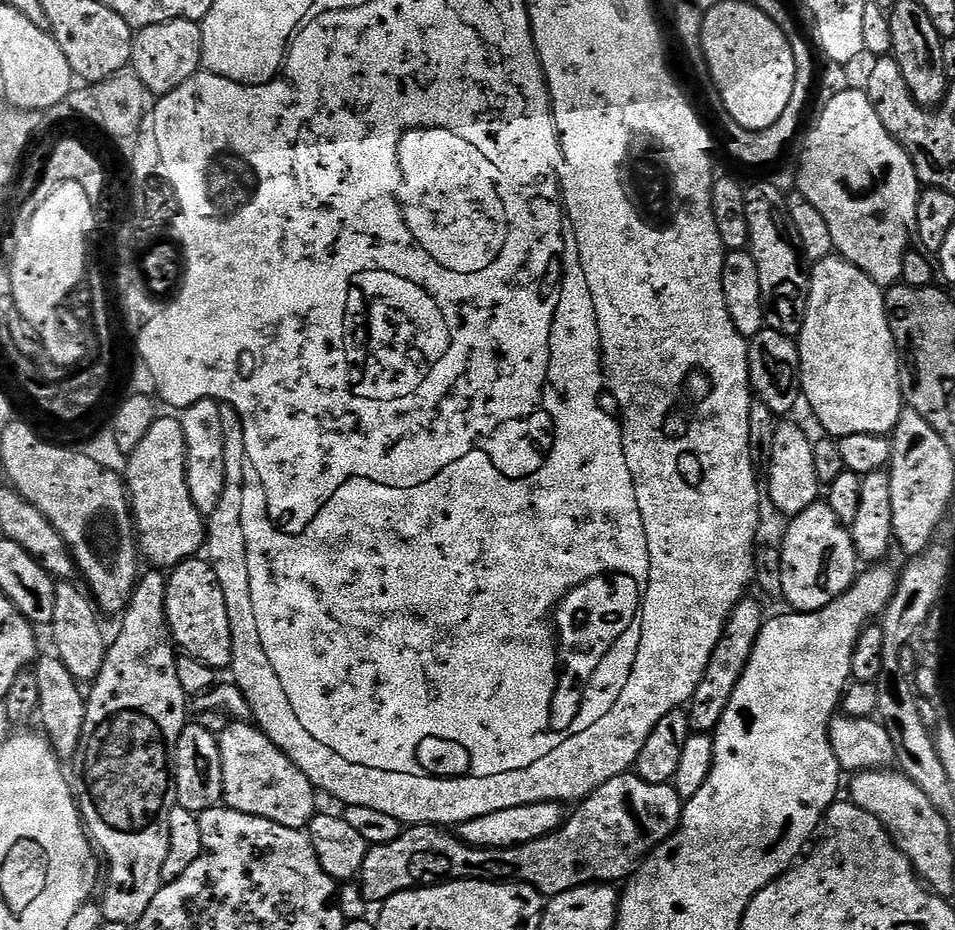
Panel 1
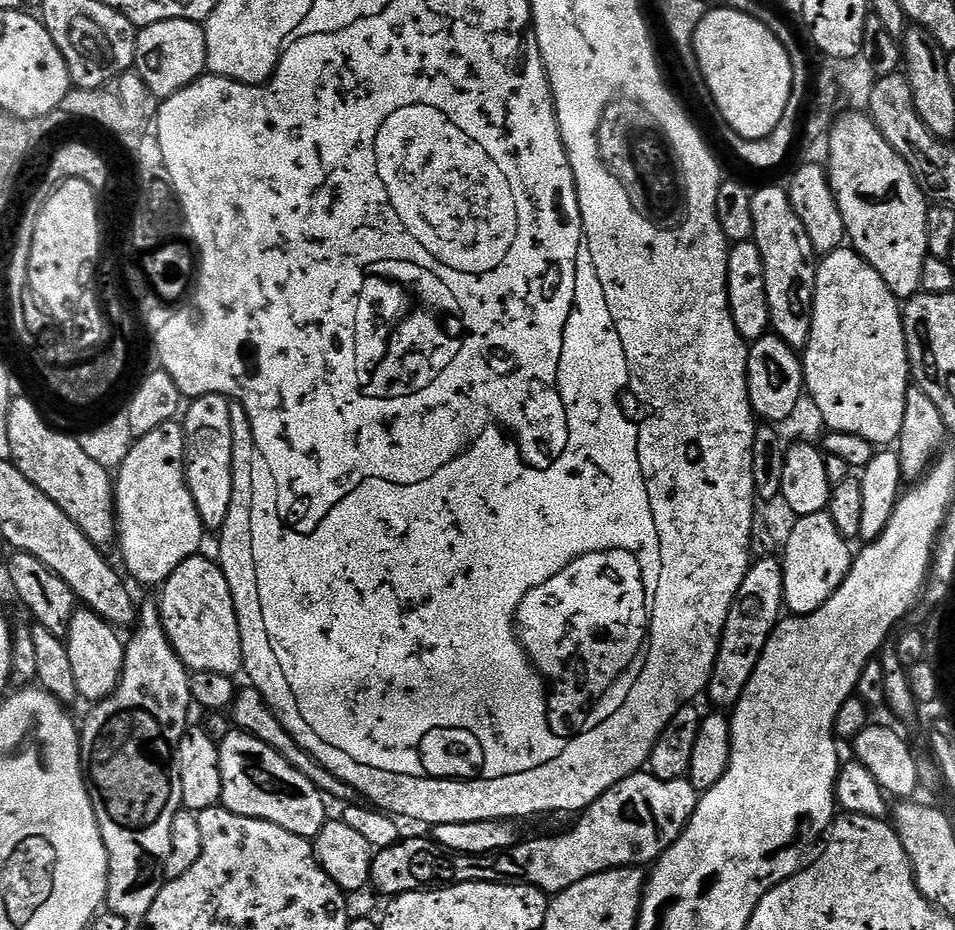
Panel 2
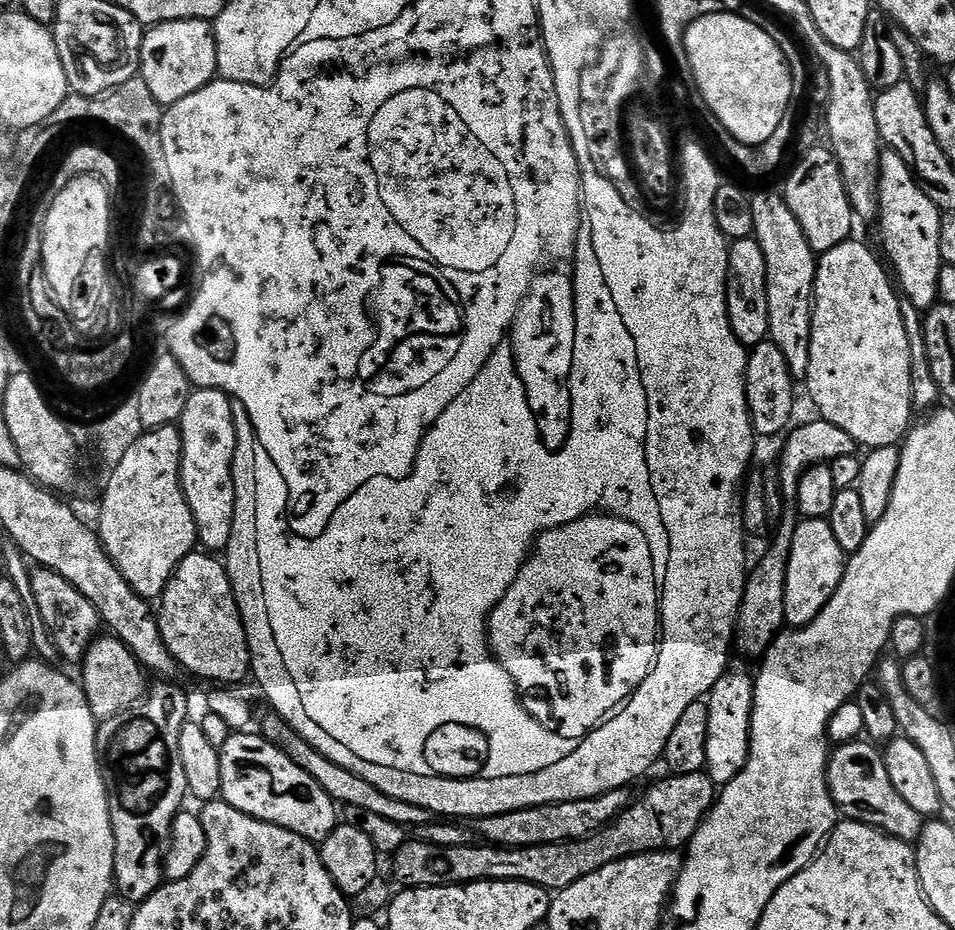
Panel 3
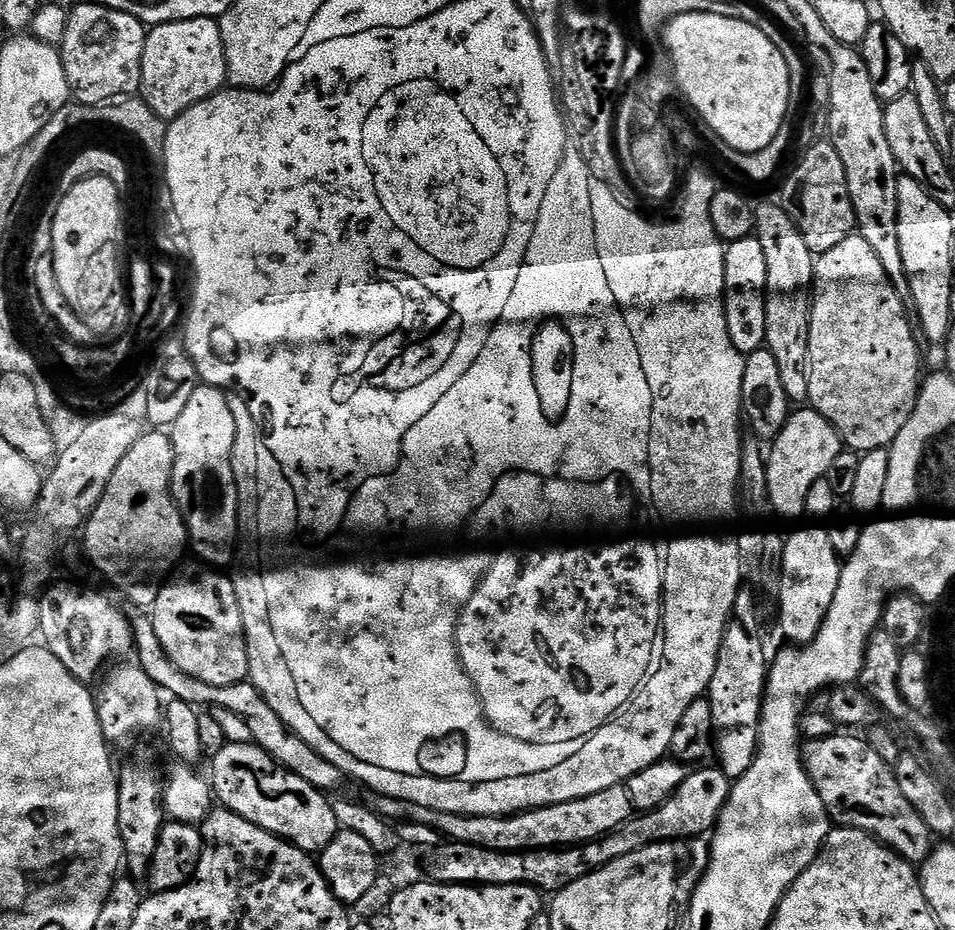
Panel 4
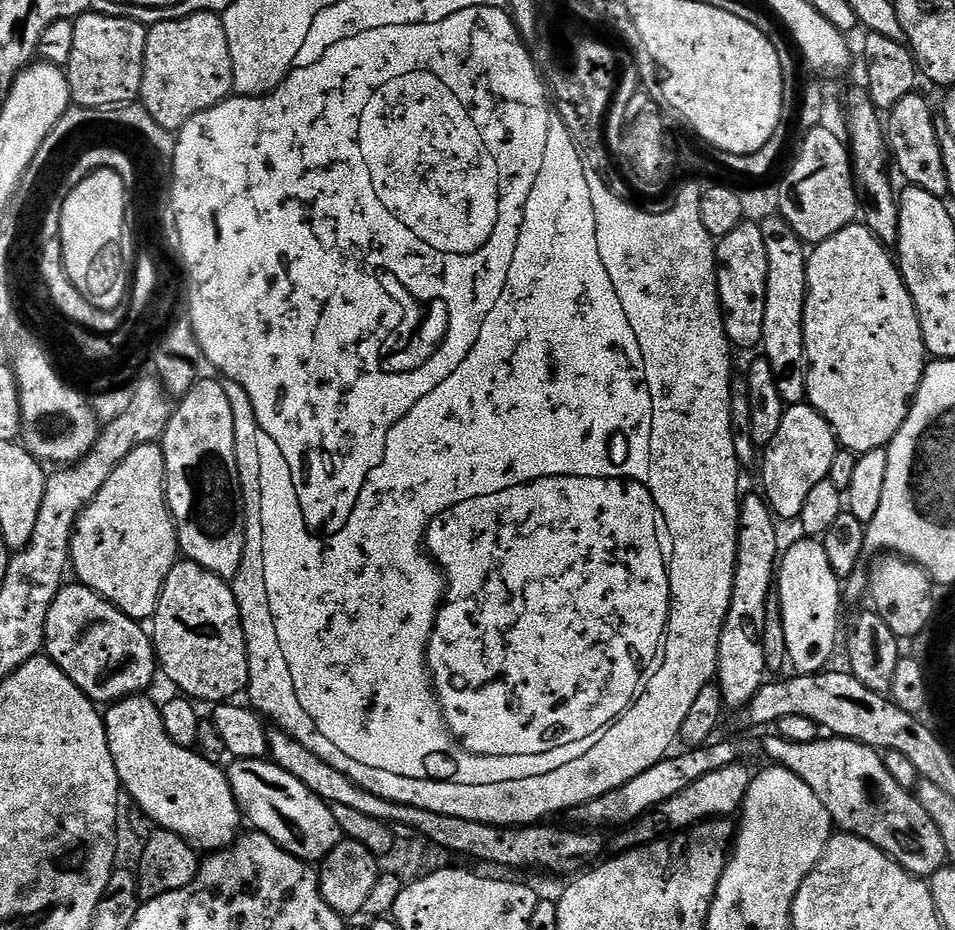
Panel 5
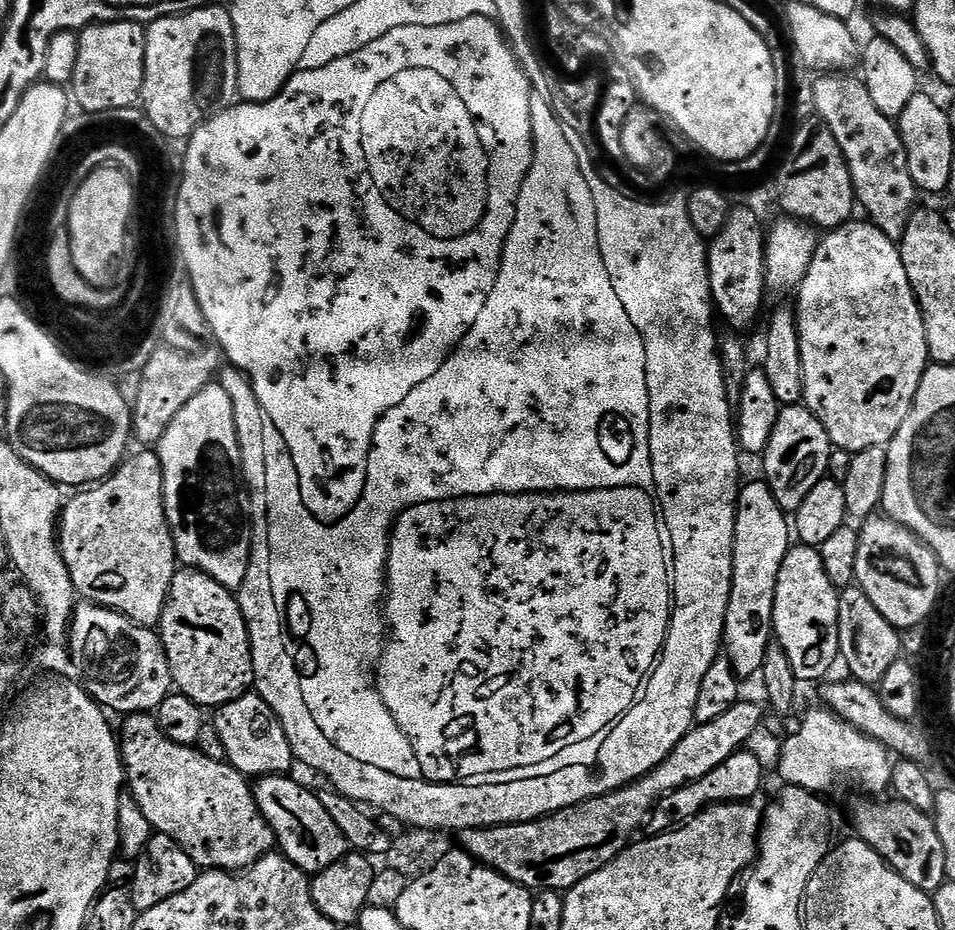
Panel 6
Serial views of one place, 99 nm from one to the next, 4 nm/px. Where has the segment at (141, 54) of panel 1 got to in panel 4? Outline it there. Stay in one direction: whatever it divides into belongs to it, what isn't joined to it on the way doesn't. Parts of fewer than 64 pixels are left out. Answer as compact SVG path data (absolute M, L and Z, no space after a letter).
M194 18L158 24L148 32L142 54L139 95L164 121L178 118L188 108L221 91L229 76L220 25L215 19Z

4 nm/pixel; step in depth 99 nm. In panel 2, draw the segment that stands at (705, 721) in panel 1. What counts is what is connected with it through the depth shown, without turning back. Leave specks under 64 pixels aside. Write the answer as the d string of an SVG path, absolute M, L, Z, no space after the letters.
M761 557L748 569L747 576L739 588L727 624L723 628L723 638L719 646L715 670L708 681L706 696L712 705L722 710L735 707L745 686L753 676L754 667L762 656L766 642L773 634L784 614L784 570L777 557Z

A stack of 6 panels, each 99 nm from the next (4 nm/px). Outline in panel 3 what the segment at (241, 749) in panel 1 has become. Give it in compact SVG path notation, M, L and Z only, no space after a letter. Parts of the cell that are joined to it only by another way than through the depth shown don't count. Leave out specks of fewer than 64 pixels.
M251 731L235 733L220 749L222 782L220 796L234 810L258 818L267 824L277 824L302 838L319 842L326 839L338 823L336 801L302 770L279 745L265 740L263 735L251 736Z

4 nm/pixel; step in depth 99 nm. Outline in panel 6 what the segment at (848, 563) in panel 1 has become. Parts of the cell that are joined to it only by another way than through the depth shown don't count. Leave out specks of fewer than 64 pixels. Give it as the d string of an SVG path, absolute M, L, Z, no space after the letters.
M797 543L789 547L786 558L782 562L782 570L778 570L778 590L774 598L774 618L772 627L774 636L780 642L786 657L790 660L797 681L823 681L828 671L840 660L840 643L838 642L838 602L840 592L826 578L826 570L822 566L819 548Z

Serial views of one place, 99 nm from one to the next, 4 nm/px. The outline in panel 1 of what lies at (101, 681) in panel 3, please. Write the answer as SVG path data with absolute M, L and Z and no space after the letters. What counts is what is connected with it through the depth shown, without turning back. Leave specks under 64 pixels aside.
M60 582L56 585L56 613L50 625L50 631L56 635L54 652L61 662L66 664L67 670L70 670L76 680L91 682L102 670L102 664L108 653L104 628L100 625L101 613L93 597L83 587L80 589L78 585L68 583L72 582Z

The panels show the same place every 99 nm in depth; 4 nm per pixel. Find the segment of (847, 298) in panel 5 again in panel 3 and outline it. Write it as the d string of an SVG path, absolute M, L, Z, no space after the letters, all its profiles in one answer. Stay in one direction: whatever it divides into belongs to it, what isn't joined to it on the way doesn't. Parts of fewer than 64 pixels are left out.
M856 238L834 246L834 250L819 257L806 387L820 411L817 413L834 426L846 430L846 434L850 434L857 445L864 447L865 444L868 450L899 445L907 437L913 423L910 343L907 341L899 300L897 289L889 273L884 273L879 258L866 245L859 244Z

